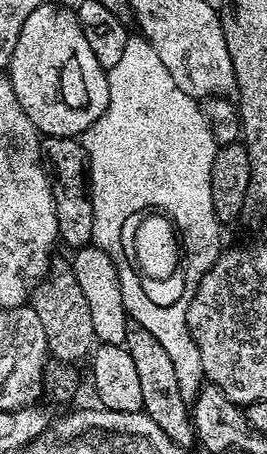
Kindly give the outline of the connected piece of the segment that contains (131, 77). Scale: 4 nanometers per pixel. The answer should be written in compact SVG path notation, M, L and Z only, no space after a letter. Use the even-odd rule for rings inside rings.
M130 37L126 41L126 49L122 49L122 58L118 60L118 65L107 68L108 73L108 108L102 113L102 117L98 117L98 121L94 121L94 125L90 125L90 129L85 131L82 136L82 142L84 144L84 154L86 156L86 170L88 173L88 185L90 188L90 194L92 197L92 208L94 209L94 233L92 234L92 243L104 250L110 258L113 259L113 263L116 266L117 276L120 278L121 287L121 301L124 303L124 308L127 311L127 318L131 322L142 325L142 329L146 329L149 333L154 333L154 337L158 337L158 341L162 345L162 349L166 349L166 353L170 353L170 361L174 361L174 373L178 373L178 385L180 386L180 392L182 397L187 401L195 400L202 384L205 382L204 370L200 364L200 354L198 353L198 345L194 343L194 337L190 333L188 328L188 310L190 309L190 301L194 297L197 285L202 281L202 277L212 266L214 261L218 261L222 250L222 244L220 244L220 230L222 230L222 224L220 219L216 216L214 211L214 197L212 196L212 190L210 189L210 169L214 169L214 157L216 156L217 142L216 138L210 133L210 125L206 121L206 117L202 113L200 103L197 100L192 99L186 93L182 93L182 89L178 89L178 85L174 85L174 77L170 77L170 73L166 73L166 65L162 65L162 61L158 57L158 53L154 53L152 46L148 44L143 37ZM150 208L154 209L166 209L176 217L176 222L180 223L180 228L184 231L183 246L185 255L182 258L183 267L180 271L182 275L182 299L174 299L174 305L170 309L162 309L162 307L156 307L152 305L142 291L138 291L138 281L132 281L132 271L134 265L132 264L130 254L130 233L127 228L127 222L130 217L136 213L142 213L148 211Z

